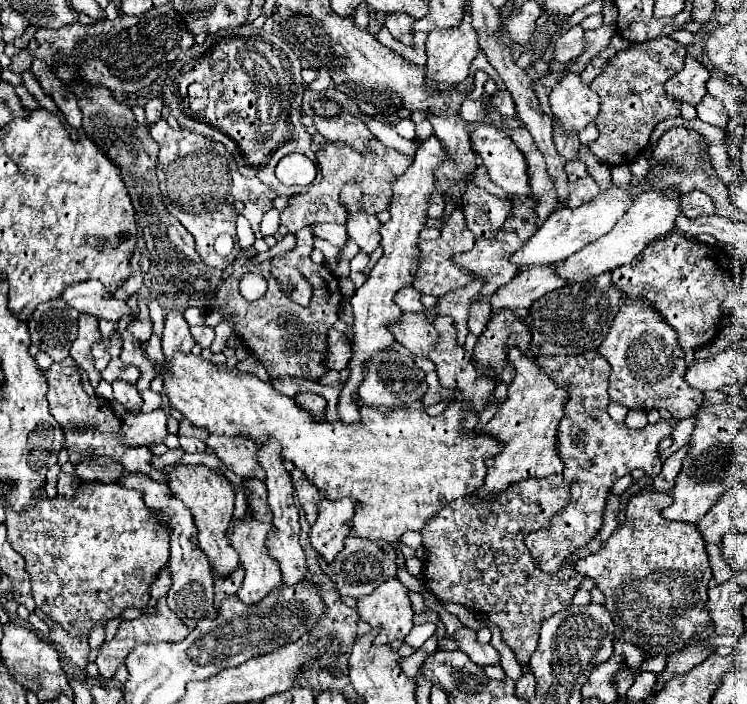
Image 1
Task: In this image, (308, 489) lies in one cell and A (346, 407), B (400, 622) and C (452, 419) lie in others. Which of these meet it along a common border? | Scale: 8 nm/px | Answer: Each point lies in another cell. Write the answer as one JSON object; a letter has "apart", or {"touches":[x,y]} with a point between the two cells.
{"A":"apart","B":"apart","C":{"touches":[310,480]}}

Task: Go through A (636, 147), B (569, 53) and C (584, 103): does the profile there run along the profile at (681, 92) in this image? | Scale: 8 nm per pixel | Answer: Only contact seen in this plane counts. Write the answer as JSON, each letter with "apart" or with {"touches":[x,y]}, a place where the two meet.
{"A":{"touches":[670,78]},"B":"apart","C":"apart"}

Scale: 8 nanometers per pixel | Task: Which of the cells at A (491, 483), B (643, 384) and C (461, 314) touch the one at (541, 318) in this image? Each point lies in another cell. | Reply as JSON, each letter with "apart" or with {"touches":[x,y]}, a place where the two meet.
{"A":{"touches":[534,353]},"B":{"touches":[610,324]},"C":"apart"}

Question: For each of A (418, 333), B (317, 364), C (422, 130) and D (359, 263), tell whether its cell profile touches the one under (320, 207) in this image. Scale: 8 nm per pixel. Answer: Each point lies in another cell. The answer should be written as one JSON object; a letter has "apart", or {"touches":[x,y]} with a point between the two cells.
{"A":"apart","B":{"touches":[302,228]},"C":"apart","D":"apart"}

